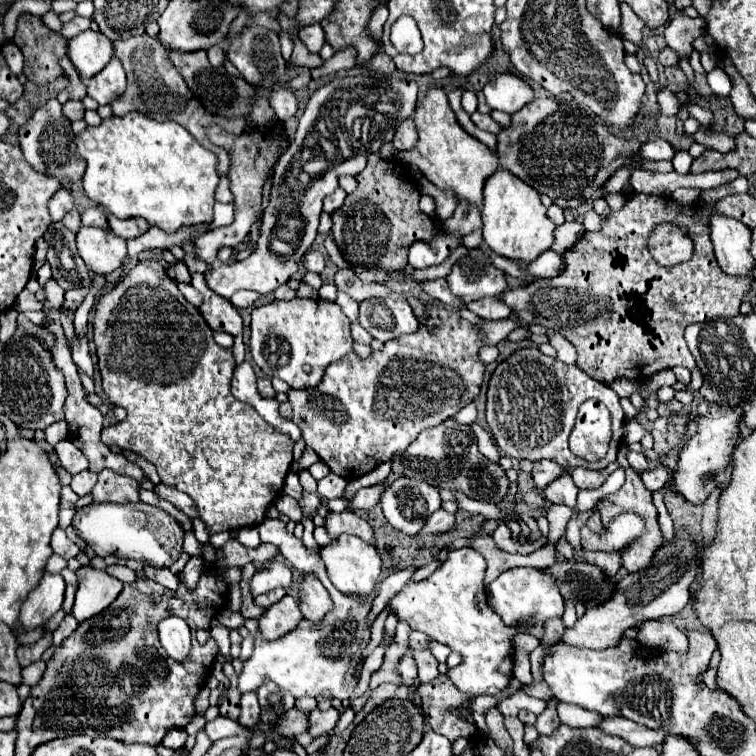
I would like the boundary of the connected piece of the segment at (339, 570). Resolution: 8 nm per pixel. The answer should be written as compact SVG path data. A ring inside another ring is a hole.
M342 536L334 540L332 544L328 544L326 548L322 548L320 554L322 554L322 560L326 564L332 584L340 592L348 596L370 596L376 590L376 584L382 572L382 558L372 544L366 544L358 536Z

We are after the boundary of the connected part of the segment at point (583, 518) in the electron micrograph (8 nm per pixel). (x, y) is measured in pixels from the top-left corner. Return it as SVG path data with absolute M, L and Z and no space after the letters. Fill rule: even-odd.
M594 507L590 511L584 512L583 514L579 514L577 516L573 516L566 525L566 533L565 538L572 545L574 549L574 558L576 561L582 562L584 558L581 554L581 546L580 546L580 529L583 525L587 523L589 518L598 512L597 507Z

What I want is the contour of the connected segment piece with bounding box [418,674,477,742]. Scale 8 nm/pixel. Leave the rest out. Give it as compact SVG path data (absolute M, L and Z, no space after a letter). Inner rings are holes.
M440 674L438 680L422 684L418 688L418 694L422 698L422 710L426 712L426 722L432 726L434 732L446 736L448 740L456 740L458 736L472 738L477 729L474 725L458 720L448 712L448 708L464 706L472 696L462 694L456 690L456 686L450 682L446 674ZM468 726L470 726L468 728Z

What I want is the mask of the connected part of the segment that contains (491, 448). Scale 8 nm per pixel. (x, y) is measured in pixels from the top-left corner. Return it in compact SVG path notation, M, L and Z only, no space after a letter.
M472 424L472 430L474 434L476 434L476 440L478 449L482 454L486 454L490 461L498 462L498 458L500 458L500 452L498 452L498 448L494 445L491 434L484 430L482 426L478 426L478 424Z

